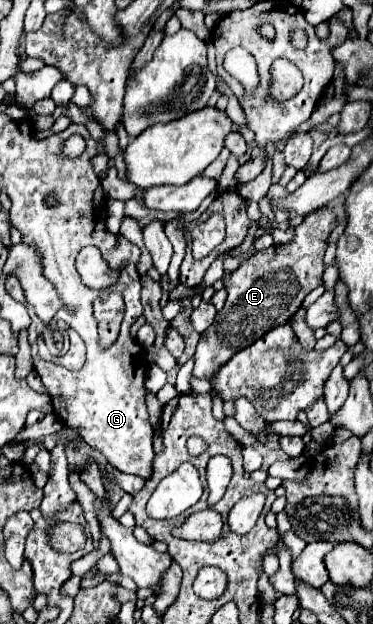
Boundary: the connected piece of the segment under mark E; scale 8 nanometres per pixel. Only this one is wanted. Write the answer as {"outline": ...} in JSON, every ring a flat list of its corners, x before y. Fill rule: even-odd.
{"outline":[[321,208,305,216,295,228,295,236,287,244,273,244,265,250,257,250,245,264,241,264,231,276,225,276,225,288,231,294,231,308,223,308,215,322,205,330,195,352,197,378,209,380,209,374,227,362,237,350,249,346,269,330,287,324,291,316,301,308,305,296,323,284,323,256,327,240,335,228,335,214,331,208]]}

